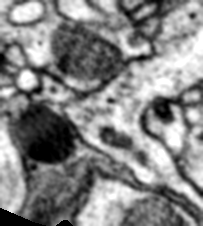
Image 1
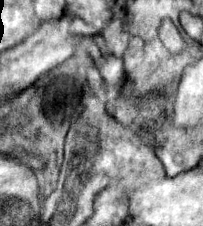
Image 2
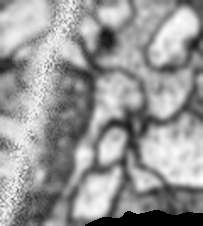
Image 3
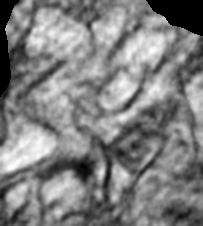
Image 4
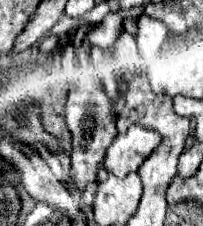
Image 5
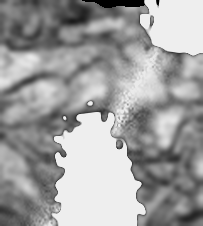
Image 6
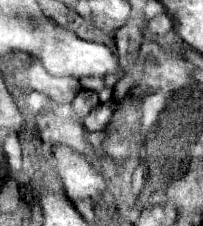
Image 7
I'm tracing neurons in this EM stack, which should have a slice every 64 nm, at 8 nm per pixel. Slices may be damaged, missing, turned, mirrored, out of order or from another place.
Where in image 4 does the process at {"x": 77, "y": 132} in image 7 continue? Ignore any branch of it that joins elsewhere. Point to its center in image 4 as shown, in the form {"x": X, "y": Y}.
{"x": 113, "y": 96}

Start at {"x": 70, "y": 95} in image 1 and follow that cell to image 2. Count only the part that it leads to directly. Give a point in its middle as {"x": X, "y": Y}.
{"x": 103, "y": 92}

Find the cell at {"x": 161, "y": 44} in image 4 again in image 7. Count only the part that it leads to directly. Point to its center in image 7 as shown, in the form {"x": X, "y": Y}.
{"x": 74, "y": 173}

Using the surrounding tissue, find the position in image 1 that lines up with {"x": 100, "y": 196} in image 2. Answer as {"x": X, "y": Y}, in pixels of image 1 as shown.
{"x": 149, "y": 125}

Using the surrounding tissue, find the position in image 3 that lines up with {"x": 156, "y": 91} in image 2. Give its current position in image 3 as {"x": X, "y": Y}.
{"x": 135, "y": 40}

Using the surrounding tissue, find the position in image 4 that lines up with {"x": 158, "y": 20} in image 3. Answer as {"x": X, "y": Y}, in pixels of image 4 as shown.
{"x": 26, "y": 174}

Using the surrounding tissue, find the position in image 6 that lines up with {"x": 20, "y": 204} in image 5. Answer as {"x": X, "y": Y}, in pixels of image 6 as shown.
{"x": 8, "y": 196}

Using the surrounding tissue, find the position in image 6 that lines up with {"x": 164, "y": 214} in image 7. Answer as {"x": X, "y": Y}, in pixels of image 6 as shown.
{"x": 6, "y": 170}

